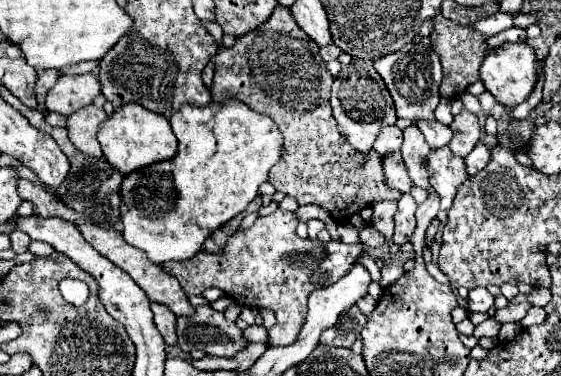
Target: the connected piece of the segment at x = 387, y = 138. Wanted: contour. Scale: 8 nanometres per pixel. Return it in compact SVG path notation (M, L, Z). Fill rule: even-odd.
M384 126L384 130L380 130L376 142L374 142L374 150L378 154L390 154L400 150L402 146L402 130L398 126Z

